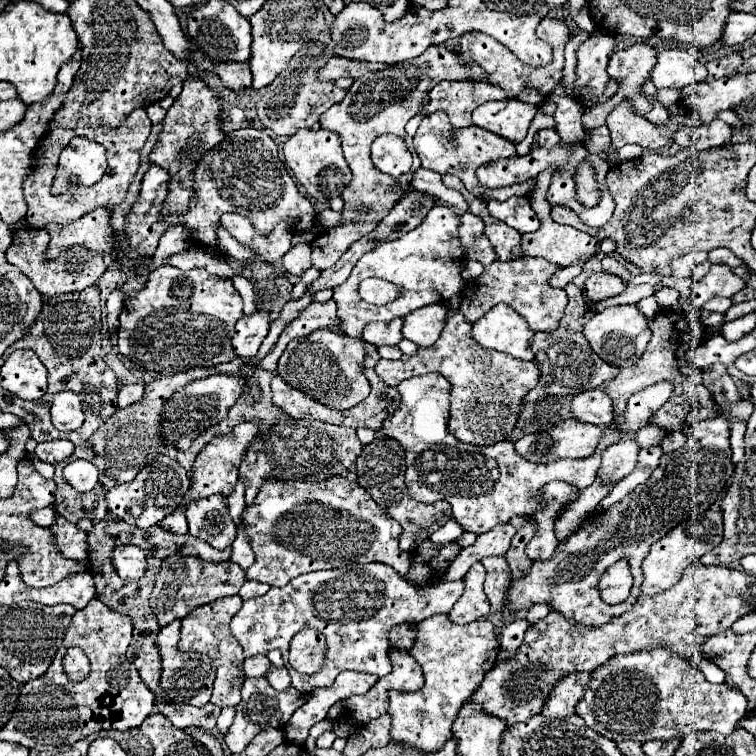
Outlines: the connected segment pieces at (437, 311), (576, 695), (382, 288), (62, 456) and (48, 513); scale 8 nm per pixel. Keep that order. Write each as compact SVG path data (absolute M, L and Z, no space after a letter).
M429 304L423 306L409 316L403 318L403 336L415 342L419 348L429 348L439 340L443 324L447 320L447 306L445 304Z
M579 672L559 680L557 686L551 690L545 706L543 716L547 718L567 718L575 714L575 704L583 698L583 692L587 690L587 684L591 680L589 672Z
M367 278L359 286L359 294L369 304L385 304L385 302L395 300L397 294L399 294L399 290L391 282L387 282L387 280Z
M47 440L47 442L39 442L37 448L35 448L35 454L39 460L43 462L49 462L49 464L59 464L63 460L67 460L71 454L73 454L75 446L71 440Z
M49 506L49 508L41 508L41 510L35 510L35 512L31 512L31 518L33 518L33 522L37 522L37 524L41 524L41 526L49 526L49 524L53 524L55 522L55 510Z

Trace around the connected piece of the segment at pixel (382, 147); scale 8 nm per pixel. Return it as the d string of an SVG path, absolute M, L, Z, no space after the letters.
M393 134L379 136L373 142L371 158L381 172L393 178L399 178L401 174L407 174L411 170L411 152L407 150L403 138Z

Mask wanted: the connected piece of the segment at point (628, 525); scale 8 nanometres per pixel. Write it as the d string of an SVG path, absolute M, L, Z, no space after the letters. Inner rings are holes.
M717 416L713 420L699 422L689 430L687 440L681 448L661 456L659 468L655 468L647 484L635 488L635 492L613 504L601 516L589 516L579 532L555 550L551 560L533 562L531 572L511 584L507 596L509 608L517 612L527 610L537 602L545 602L553 610L583 624L605 624L611 618L621 616L639 598L639 588L643 582L641 562L647 556L651 544L663 538L687 516L705 512L711 504L715 504L727 480L733 476L733 470L735 466L731 462L729 426L725 418ZM621 558L629 560L629 568L633 574L631 594L621 604L603 604L597 584L603 572Z

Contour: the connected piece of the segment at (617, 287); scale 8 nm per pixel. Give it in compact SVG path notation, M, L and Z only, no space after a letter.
M595 272L585 282L585 294L593 302L601 302L613 296L619 296L625 290L625 284L619 276L607 272Z

